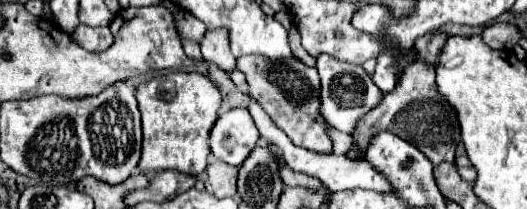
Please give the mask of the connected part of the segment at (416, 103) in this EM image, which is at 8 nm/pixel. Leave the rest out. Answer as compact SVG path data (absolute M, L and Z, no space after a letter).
M413 62L411 66L407 66L395 90L387 92L373 110L369 110L367 114L363 114L363 118L359 118L351 134L357 146L347 154L351 154L351 158L365 158L369 142L379 132L385 132L385 130L419 146L419 150L433 162L433 166L439 166L439 162L451 162L451 164L455 162L453 160L455 144L461 142L459 124L455 118L455 110L437 92L435 66L429 66L423 62Z

